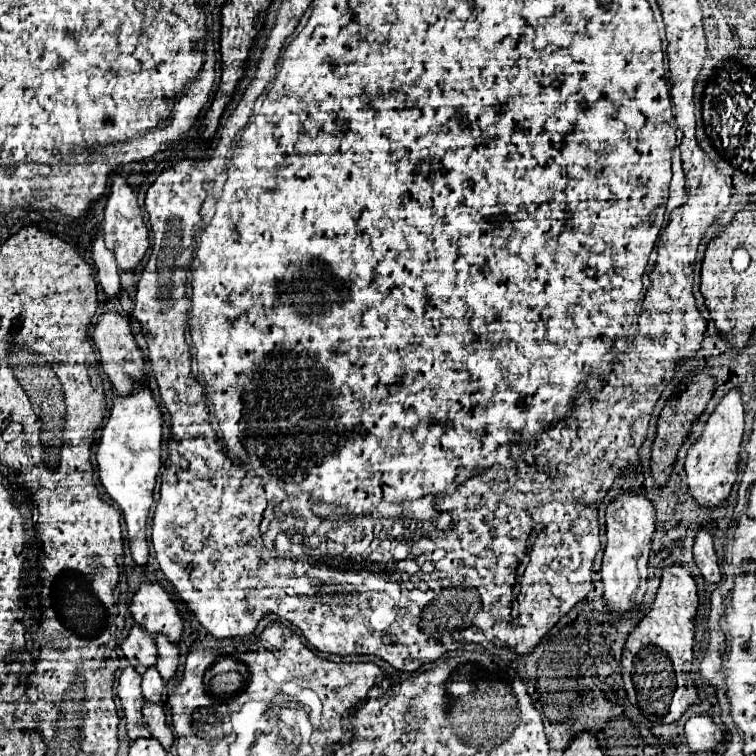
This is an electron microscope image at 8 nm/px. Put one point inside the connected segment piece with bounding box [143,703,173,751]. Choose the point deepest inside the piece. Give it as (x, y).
(155, 720)

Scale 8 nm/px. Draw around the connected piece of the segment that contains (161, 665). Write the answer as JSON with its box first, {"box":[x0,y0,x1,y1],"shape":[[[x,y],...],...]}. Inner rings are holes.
{"box":[155,635,179,681],"shape":[[[159,635],[155,637],[157,649],[159,649],[159,659],[157,659],[157,671],[163,677],[163,681],[171,681],[177,675],[177,667],[179,667],[179,649],[175,643],[167,641],[167,637]]]}

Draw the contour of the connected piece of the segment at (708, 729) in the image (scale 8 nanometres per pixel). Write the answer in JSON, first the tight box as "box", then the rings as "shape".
{"box":[685,715,723,753],"shape":[[[695,715],[685,723],[685,737],[693,753],[711,751],[723,741],[723,733],[707,715]]]}

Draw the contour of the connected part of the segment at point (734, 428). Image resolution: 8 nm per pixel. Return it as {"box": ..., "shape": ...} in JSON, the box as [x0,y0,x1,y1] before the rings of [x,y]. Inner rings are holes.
{"box":[685,389,745,509],"shape":[[[733,389],[717,405],[715,413],[705,423],[705,429],[699,441],[687,453],[687,459],[685,459],[687,491],[695,499],[695,503],[705,509],[723,505],[731,495],[733,483],[737,479],[737,461],[739,461],[739,449],[741,449],[741,437],[743,437],[743,415],[745,413],[741,403],[741,393]]]}

